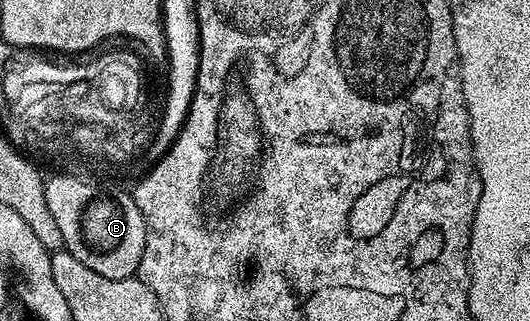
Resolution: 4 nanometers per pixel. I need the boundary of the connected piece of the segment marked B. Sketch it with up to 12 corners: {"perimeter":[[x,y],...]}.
{"perimeter":[[78,173],[45,179],[64,250],[137,275],[145,218],[132,194]]}

